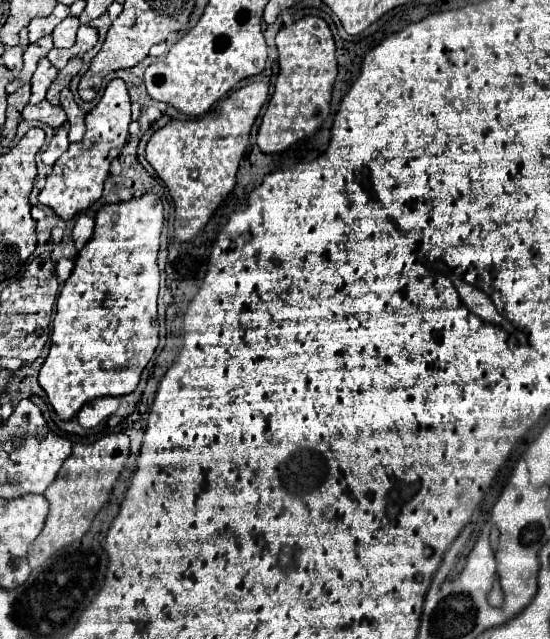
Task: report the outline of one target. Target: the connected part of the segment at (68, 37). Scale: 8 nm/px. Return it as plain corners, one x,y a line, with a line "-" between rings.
67,17
67,19
63,19
63,21
55,27
55,31
53,31
53,43
55,43
55,47
73,47
79,25
81,25
81,21
79,21
77,17

